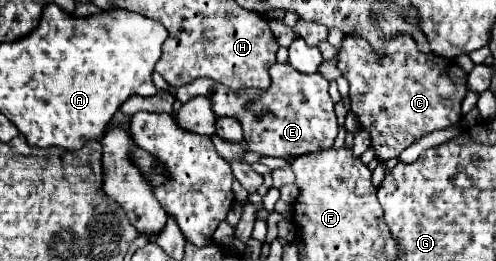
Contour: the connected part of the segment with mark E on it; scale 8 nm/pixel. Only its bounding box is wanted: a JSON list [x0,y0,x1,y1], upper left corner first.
[177,63,337,161]

